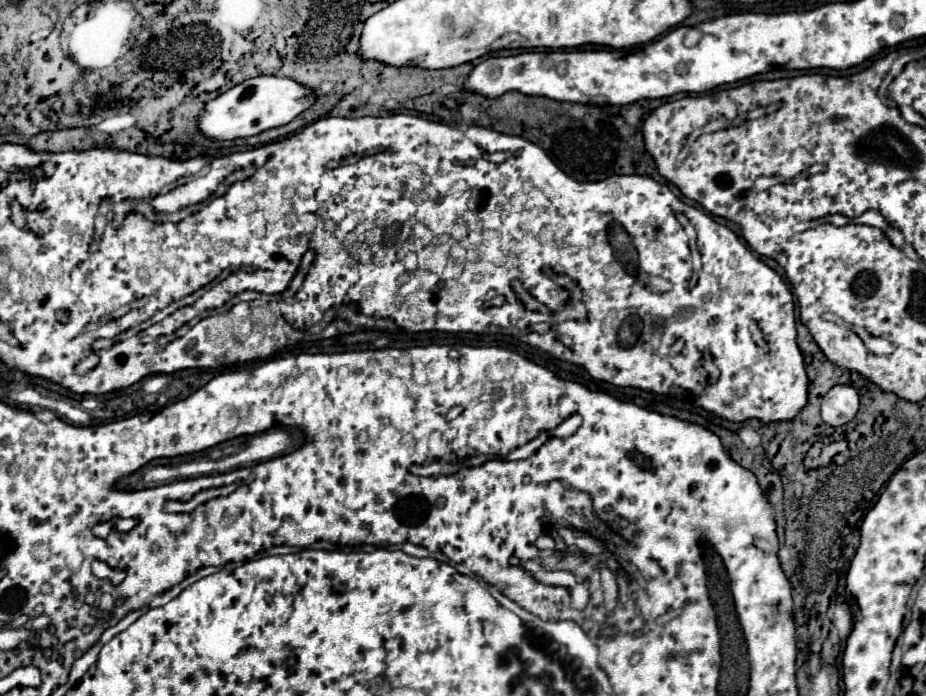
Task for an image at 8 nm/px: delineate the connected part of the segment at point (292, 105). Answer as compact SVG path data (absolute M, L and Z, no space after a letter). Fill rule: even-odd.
M256 76L232 90L210 100L198 118L200 130L214 140L232 140L260 134L270 128L284 126L292 122L298 114L308 110L316 102L312 88L300 86L300 82L284 76Z

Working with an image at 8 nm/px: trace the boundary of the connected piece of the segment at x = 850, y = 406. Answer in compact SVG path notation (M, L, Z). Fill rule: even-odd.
M834 386L822 402L822 420L830 426L848 424L858 412L858 392L852 386Z

